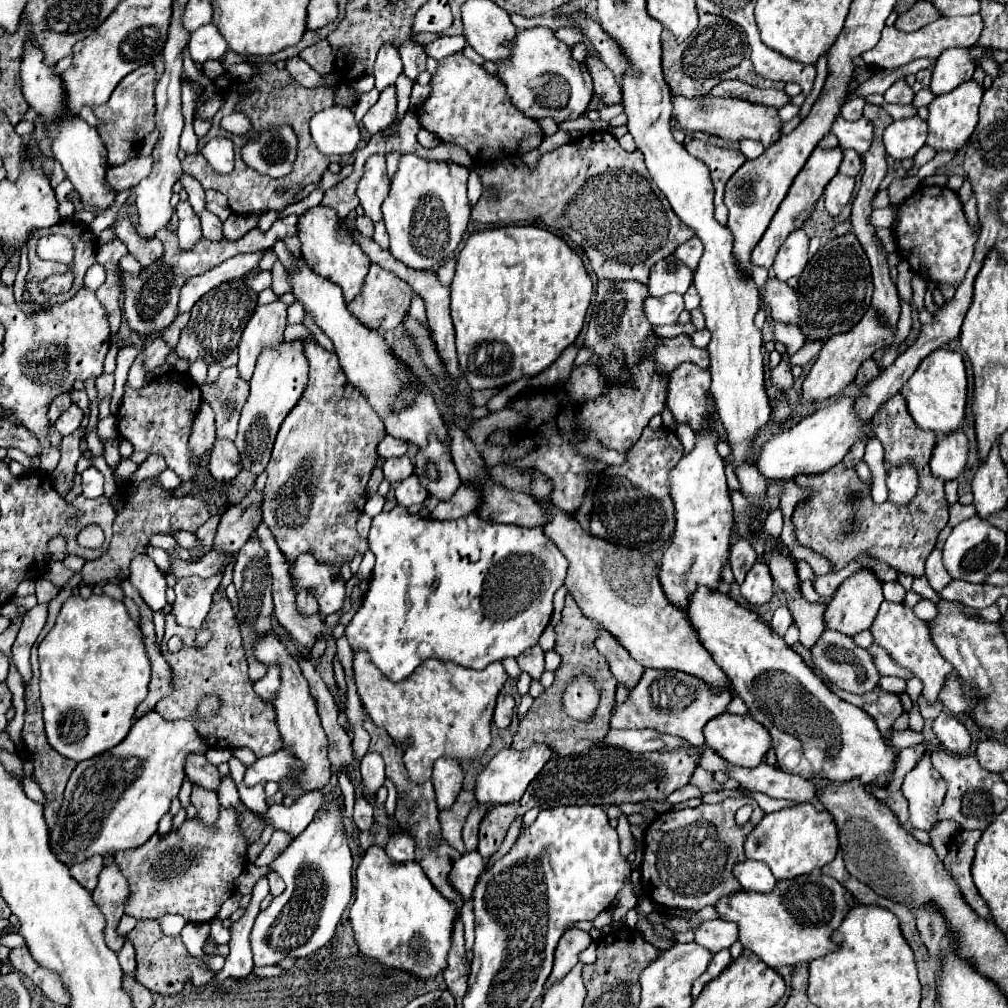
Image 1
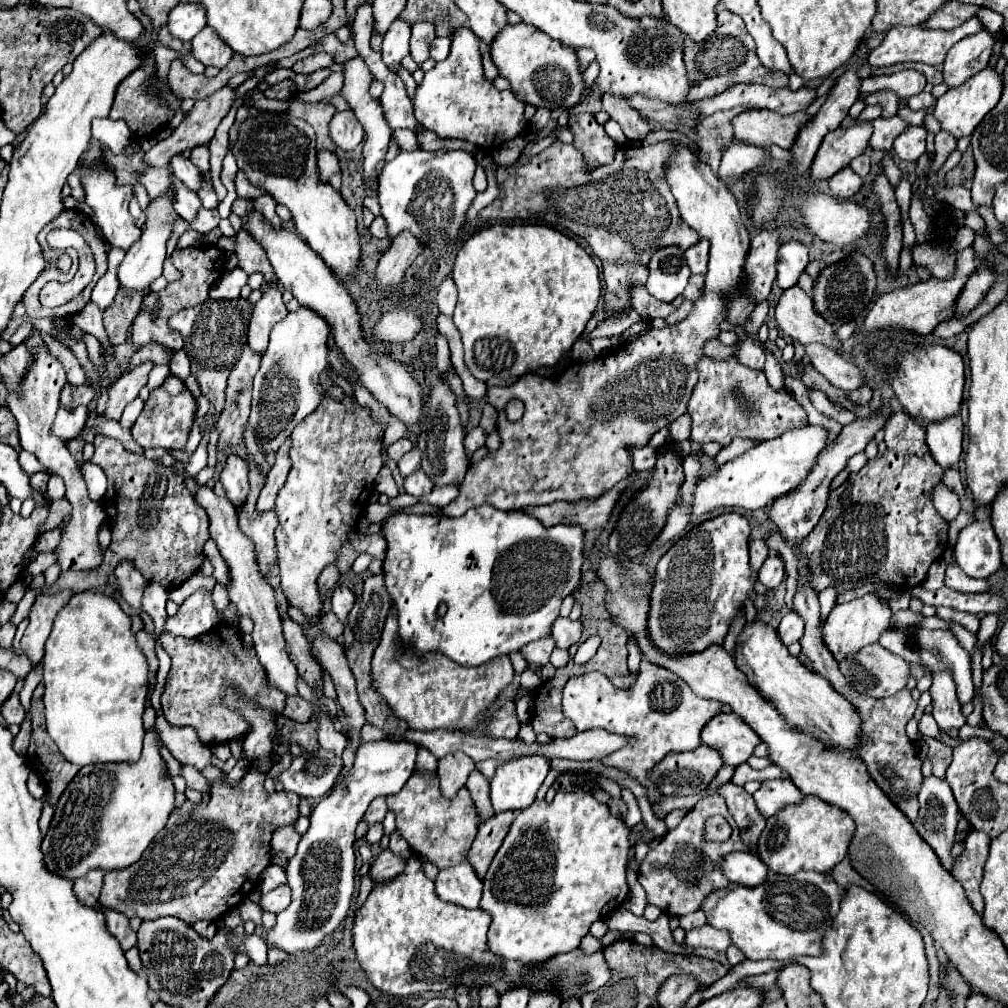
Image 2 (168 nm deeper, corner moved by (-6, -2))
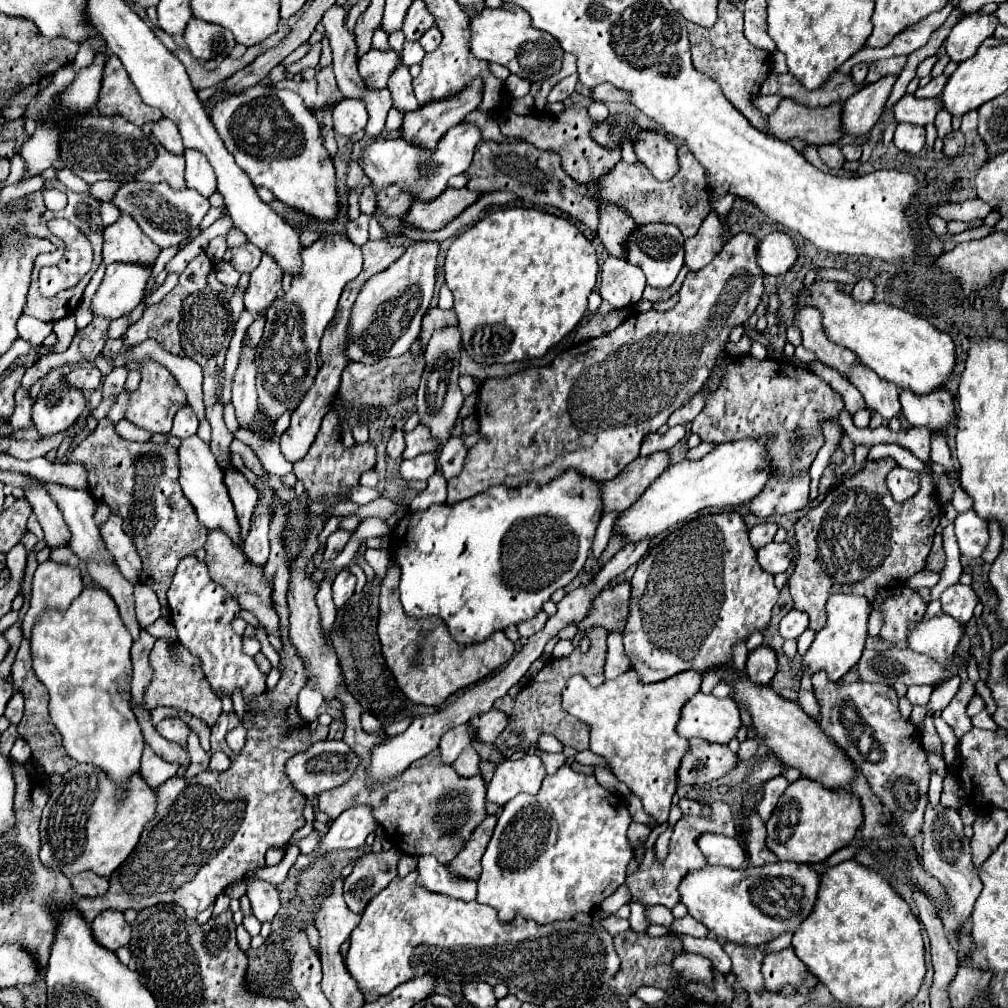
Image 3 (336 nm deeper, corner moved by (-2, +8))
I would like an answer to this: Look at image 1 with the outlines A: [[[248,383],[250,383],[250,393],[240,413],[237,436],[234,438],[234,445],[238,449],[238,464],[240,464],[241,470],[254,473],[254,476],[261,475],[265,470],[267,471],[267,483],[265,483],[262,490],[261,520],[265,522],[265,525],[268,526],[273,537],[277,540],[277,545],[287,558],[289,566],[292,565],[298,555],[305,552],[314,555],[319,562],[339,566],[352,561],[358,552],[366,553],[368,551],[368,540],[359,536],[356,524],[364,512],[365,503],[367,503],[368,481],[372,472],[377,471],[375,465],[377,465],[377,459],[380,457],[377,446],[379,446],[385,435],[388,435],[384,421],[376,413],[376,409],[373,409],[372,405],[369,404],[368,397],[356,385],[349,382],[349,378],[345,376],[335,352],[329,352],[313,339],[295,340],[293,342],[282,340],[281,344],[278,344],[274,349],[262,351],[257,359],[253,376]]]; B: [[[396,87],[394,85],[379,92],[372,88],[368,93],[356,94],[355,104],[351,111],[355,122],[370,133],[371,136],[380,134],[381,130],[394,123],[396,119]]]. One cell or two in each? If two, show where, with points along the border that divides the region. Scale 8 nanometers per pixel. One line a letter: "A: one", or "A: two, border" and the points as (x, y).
A: two, border (302, 341), (301, 348), (308, 369), (307, 380), (303, 391), (276, 432), (266, 469)
B: two, border (380, 92), (378, 98), (362, 116), (360, 122)

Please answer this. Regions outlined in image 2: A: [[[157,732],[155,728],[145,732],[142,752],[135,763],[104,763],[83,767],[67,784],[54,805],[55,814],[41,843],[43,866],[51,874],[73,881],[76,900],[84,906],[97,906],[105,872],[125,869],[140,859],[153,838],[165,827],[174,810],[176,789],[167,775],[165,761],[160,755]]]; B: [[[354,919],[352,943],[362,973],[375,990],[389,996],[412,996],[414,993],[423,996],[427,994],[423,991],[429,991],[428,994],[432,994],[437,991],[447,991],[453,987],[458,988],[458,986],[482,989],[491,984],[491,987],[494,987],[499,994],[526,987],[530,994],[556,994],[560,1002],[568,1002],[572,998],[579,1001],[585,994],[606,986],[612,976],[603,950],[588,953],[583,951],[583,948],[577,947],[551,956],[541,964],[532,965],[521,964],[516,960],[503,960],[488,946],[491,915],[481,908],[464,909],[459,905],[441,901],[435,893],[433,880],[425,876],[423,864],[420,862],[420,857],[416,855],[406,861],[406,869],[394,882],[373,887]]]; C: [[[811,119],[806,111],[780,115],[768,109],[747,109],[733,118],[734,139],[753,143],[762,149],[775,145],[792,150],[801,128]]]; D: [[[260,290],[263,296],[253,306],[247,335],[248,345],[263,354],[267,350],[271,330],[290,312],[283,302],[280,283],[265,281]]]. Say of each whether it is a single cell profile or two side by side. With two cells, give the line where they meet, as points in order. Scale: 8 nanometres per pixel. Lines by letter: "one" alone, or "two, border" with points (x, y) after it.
A: two, border (104, 872), (101, 869), (91, 869), (73, 881)
B: one
C: one
D: one

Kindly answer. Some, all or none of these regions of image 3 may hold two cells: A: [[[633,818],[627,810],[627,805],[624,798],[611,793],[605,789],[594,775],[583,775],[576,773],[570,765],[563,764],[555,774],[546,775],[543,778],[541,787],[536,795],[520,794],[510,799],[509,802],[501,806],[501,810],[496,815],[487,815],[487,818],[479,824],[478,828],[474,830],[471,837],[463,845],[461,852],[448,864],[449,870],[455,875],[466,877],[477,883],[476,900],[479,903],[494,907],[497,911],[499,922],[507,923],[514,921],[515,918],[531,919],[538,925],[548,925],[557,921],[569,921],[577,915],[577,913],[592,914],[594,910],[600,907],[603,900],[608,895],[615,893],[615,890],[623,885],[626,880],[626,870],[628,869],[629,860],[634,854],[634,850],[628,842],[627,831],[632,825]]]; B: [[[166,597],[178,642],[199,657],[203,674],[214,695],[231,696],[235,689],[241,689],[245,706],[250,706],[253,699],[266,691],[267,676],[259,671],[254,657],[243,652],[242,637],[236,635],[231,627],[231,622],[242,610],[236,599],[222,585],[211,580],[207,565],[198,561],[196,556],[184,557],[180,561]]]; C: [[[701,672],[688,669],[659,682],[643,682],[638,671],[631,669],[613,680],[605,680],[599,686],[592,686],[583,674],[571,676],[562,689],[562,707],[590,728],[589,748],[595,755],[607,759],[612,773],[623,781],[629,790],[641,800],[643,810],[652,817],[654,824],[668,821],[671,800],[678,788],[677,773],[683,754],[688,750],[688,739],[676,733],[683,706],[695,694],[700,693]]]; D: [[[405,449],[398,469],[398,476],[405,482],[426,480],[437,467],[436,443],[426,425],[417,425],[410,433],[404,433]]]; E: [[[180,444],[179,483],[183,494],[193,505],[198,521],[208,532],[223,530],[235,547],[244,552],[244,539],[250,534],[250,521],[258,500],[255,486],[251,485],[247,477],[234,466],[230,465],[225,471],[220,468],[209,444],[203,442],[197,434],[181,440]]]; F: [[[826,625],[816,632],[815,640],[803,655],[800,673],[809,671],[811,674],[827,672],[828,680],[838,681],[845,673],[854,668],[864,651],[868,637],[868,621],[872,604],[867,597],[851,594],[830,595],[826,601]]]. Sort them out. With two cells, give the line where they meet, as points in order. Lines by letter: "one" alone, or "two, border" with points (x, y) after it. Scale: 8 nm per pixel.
A: two, border (498, 814), (492, 835), (482, 854), (481, 872), (476, 880)
B: one
C: one
D: two, border (433, 452), (423, 452), (403, 460)
E: two, border (225, 471), (223, 482), (239, 525), (239, 535), (243, 539)
F: one

